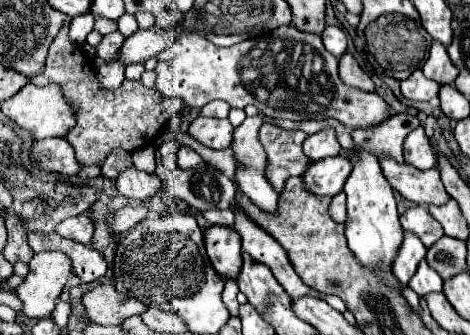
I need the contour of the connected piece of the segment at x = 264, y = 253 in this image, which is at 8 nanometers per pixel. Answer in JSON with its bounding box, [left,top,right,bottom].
[233,208,345,312]

